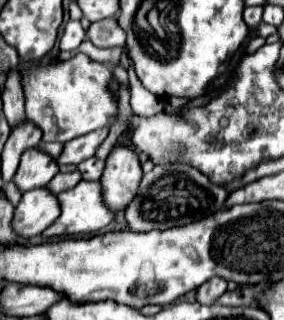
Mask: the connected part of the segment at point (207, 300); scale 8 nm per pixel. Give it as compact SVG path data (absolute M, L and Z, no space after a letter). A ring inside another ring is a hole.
M210 278L208 282L204 282L198 288L198 300L202 304L212 304L218 296L222 296L226 292L226 280L224 278Z

